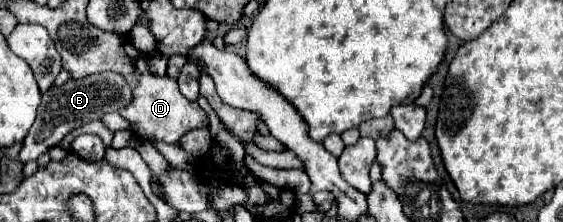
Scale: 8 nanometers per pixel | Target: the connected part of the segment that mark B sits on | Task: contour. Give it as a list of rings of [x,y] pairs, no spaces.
[[[97,72],[91,76],[85,76],[81,80],[67,80],[61,86],[51,86],[39,104],[35,124],[31,126],[29,134],[23,140],[23,148],[17,156],[21,164],[27,164],[29,160],[37,160],[41,154],[49,152],[51,148],[59,146],[67,134],[71,134],[75,128],[89,124],[93,120],[101,120],[107,112],[119,112],[133,100],[133,92],[127,84],[127,80],[117,72]]]

